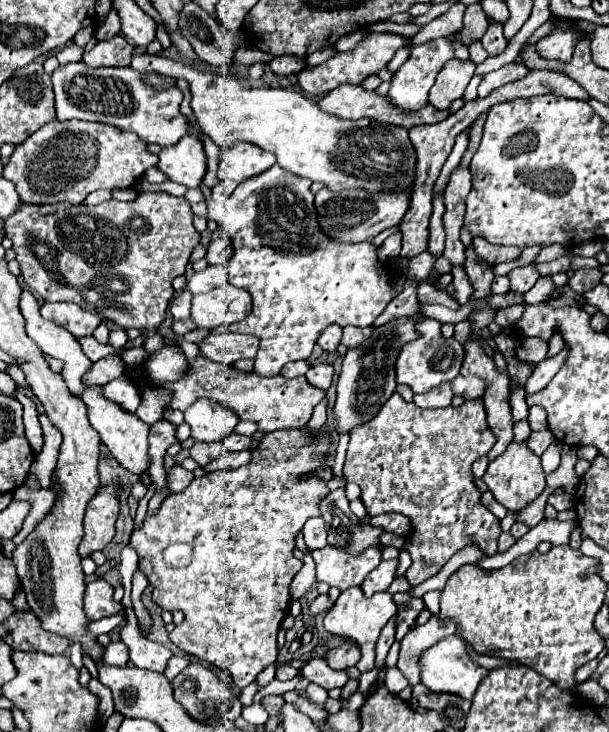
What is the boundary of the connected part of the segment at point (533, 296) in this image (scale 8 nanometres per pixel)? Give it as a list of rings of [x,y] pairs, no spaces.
[[[549,276],[540,277],[536,284],[524,294],[524,301],[531,305],[540,303],[550,298],[555,289],[556,286]]]

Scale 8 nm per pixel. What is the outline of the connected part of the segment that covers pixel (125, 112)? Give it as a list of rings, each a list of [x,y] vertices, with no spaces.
[[[77,61],[77,63],[67,63],[63,67],[57,67],[51,79],[53,79],[53,89],[55,89],[55,107],[57,107],[59,121],[83,119],[83,121],[109,123],[123,131],[137,133],[145,143],[159,143],[161,147],[175,145],[187,133],[187,119],[179,111],[179,105],[183,101],[181,89],[169,87],[169,89],[157,91],[151,85],[143,83],[141,75],[131,67],[97,67],[95,69]]]

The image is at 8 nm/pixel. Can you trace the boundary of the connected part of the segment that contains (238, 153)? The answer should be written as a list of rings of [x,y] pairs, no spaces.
[[[239,143],[239,147],[231,147],[231,151],[223,153],[219,165],[219,177],[231,179],[235,183],[243,183],[267,171],[273,163],[275,163],[275,155],[269,155],[267,151],[259,151],[259,147],[251,147],[249,143]]]

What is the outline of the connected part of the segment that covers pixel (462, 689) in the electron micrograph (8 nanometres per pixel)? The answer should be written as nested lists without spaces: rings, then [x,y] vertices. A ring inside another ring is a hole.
[[[451,635],[447,639],[439,641],[431,649],[427,649],[421,657],[421,683],[427,685],[433,693],[453,693],[453,695],[459,695],[459,697],[471,701],[479,683],[487,675],[489,675],[489,669],[471,661],[471,657],[465,649],[465,641],[457,635]]]

